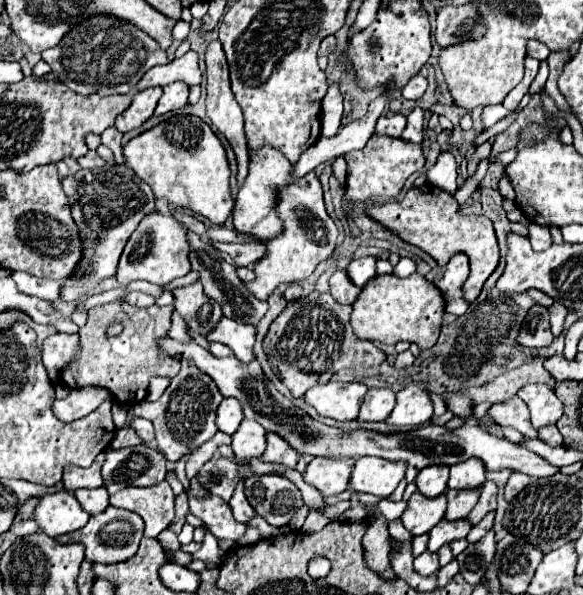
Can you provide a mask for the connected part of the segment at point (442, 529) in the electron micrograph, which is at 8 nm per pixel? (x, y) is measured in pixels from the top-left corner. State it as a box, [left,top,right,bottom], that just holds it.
[427,520,471,552]

